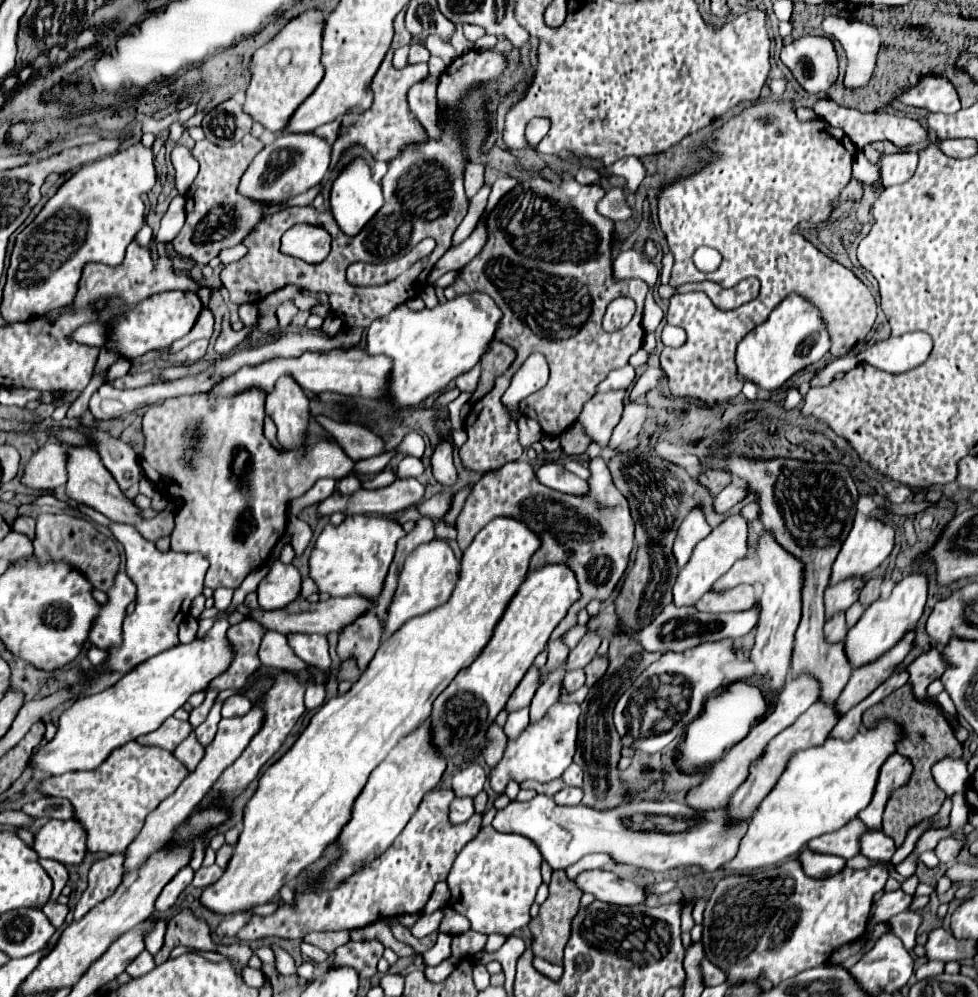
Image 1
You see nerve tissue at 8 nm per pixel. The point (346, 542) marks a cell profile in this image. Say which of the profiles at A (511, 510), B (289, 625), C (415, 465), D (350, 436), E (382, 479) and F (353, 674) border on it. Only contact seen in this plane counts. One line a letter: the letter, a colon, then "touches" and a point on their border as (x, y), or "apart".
A: apart
B: touches (354, 594)
C: apart
D: apart
E: apart
F: apart

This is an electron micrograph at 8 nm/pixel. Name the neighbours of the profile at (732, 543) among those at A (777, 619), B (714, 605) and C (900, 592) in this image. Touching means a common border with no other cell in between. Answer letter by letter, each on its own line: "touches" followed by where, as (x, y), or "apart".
A: touches (725, 572)
B: touches (701, 596)
C: apart

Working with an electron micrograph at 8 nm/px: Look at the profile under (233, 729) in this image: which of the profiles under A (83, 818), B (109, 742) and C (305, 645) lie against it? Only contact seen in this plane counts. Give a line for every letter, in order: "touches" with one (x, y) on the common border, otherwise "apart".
A: touches (153, 810)
B: apart
C: apart

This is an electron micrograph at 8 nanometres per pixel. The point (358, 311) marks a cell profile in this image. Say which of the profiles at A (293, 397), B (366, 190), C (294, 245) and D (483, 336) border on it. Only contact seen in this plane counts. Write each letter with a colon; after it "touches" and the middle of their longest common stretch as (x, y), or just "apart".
A: apart
B: touches (366, 225)
C: touches (298, 257)
D: touches (383, 316)

